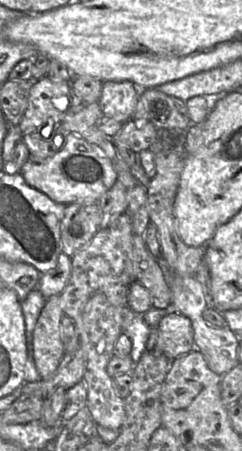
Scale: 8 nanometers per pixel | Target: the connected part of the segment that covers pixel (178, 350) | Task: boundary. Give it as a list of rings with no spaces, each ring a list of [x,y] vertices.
[[[170,310],[158,326],[158,342],[162,353],[171,361],[178,359],[195,349],[194,330],[191,320]]]

